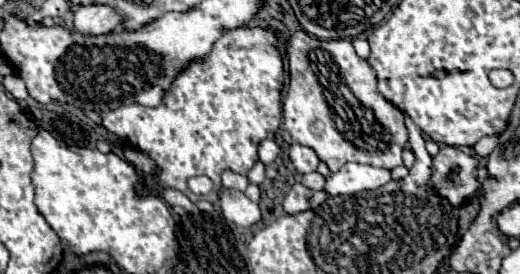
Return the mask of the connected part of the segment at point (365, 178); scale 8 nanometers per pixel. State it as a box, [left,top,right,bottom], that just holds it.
[325,162,391,196]

